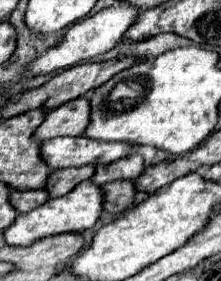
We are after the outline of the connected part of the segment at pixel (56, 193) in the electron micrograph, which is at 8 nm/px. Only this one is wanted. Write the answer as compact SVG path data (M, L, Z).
M83 165L83 167L75 167L75 169L63 169L63 171L53 171L49 181L47 181L47 191L51 197L61 197L69 191L75 189L75 185L79 185L85 179L91 179L95 173L95 167L91 165Z

